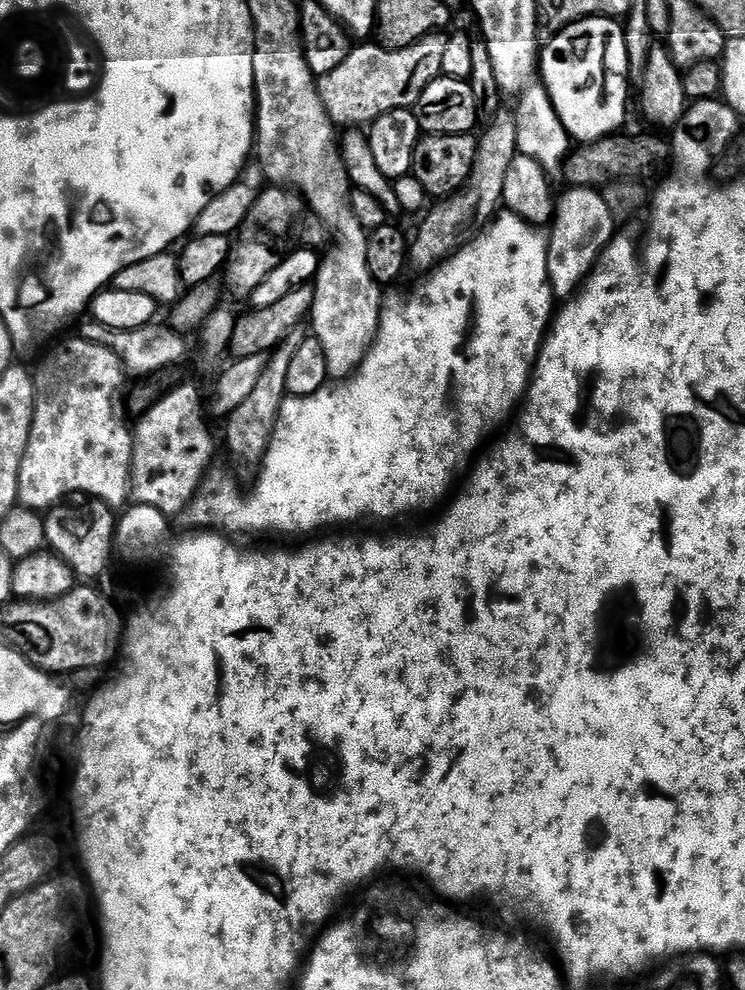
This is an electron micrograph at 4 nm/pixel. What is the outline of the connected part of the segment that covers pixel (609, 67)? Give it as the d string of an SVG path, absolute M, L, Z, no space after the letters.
M586 16L583 20L563 25L559 30L561 32L545 48L543 45L539 53L538 76L562 126L573 141L580 140L576 142L584 146L617 135L628 116L630 91L626 38L621 21L611 16Z

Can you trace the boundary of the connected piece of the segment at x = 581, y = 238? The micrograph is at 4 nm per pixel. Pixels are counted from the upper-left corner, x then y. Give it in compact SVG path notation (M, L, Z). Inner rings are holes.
M574 186L569 190L564 197L556 200L556 215L552 217L548 242L548 280L552 283L552 294L557 301L567 296L575 297L581 291L582 285L593 275L598 261L605 255L618 228L597 189Z

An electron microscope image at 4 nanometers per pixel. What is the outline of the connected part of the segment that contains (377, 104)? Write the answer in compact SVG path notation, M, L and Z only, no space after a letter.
M433 34L409 48L381 48L376 42L361 43L364 44L361 48L360 45L353 47L346 62L342 62L341 66L332 70L330 74L317 79L319 97L333 124L344 130L356 130L361 126L371 126L375 120L382 118L382 114L390 114L403 108L415 109L423 91L442 75L442 57L447 41L447 35Z

